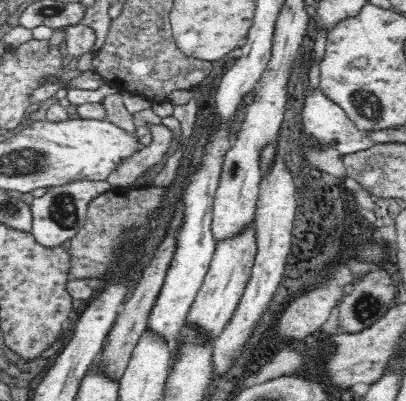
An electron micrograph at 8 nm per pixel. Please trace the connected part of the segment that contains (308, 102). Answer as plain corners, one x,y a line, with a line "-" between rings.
319,89
315,93
310,91
308,98
305,100
302,121
305,131
312,137
311,142
317,142
319,146
333,143
333,148
342,156
352,154
352,152
368,150
368,148
375,146
375,143
367,136
366,132
356,128
354,123
348,119
347,114
344,113
344,110
325,98

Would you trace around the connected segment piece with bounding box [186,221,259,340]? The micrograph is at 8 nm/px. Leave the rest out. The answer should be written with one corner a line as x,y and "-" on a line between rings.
250,221
243,226
240,233
227,236
217,242
204,282
187,314
186,323
196,325
200,331
204,331
212,340
219,336
236,312
246,285
250,280
259,246
255,231
256,223

